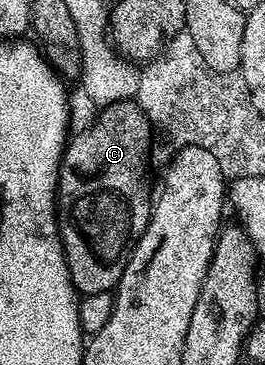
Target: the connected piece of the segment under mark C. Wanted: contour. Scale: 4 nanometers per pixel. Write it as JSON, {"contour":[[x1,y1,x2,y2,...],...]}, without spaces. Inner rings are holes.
{"contour":[[132,99,107,106,103,113,104,118,93,129,82,130,65,145,64,158,60,160,60,182,56,185,60,242,68,260,70,279,80,295,115,290,132,249,152,216,153,202,150,197,148,201,148,189,144,186,143,155,148,149,148,136,153,136,153,127]]}

